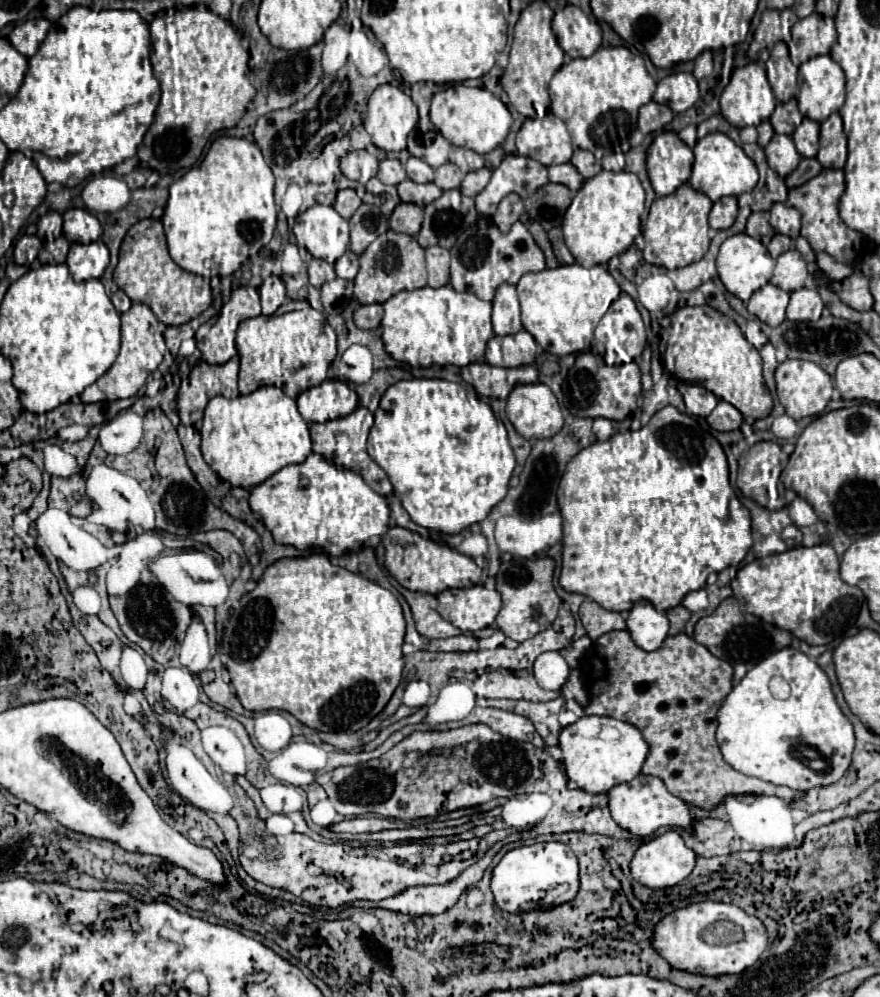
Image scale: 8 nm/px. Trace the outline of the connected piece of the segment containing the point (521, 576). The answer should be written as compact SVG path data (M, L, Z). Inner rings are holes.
M538 556L530 560L510 558L500 564L496 574L496 590L502 594L502 610L496 616L496 626L502 628L508 638L524 642L554 622L560 608L560 598L552 586L552 576L554 560L550 556Z

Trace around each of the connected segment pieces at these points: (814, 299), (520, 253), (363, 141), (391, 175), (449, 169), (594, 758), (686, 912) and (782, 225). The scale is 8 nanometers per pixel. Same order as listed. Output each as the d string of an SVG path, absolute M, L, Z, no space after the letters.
M800 288L790 294L790 304L786 308L786 318L794 322L818 320L822 314L824 302L814 288Z
M516 222L508 234L500 234L494 224L488 224L486 228L470 226L470 230L464 230L458 236L450 250L450 286L456 292L472 292L480 300L492 300L500 284L516 284L524 274L540 272L544 268L544 254L522 222Z
M363 125L353 128L350 131L349 136L352 147L355 150L365 149L366 146L370 144L370 138L368 138L368 134L366 134L366 130Z
M386 158L386 160L380 162L378 180L382 184L398 184L398 182L406 180L406 170L396 158Z
M444 164L440 168L436 168L436 178L434 178L434 184L442 190L452 190L452 188L460 188L462 184L462 178L464 178L464 172L454 166L454 164Z
M582 716L578 722L562 728L560 750L564 754L564 770L578 788L600 794L608 792L612 786L634 780L648 756L648 742L630 722L622 722L610 716Z
M696 902L666 914L654 930L654 948L676 968L702 976L740 974L750 968L768 946L766 926L740 906L724 902Z
M774 204L770 210L770 224L778 234L796 240L800 236L800 214L786 204Z

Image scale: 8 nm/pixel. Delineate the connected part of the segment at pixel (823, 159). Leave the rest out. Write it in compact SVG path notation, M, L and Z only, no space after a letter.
M834 112L826 122L820 124L820 150L816 158L824 168L844 168L846 154L848 152L842 118Z

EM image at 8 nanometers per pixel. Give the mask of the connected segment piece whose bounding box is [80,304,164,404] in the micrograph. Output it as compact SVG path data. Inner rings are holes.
M132 304L128 312L122 316L122 348L116 358L116 362L108 368L104 376L100 376L92 386L88 386L82 394L80 400L84 404L96 402L96 392L102 392L106 400L120 400L120 398L130 398L134 396L144 384L148 374L152 374L158 364L162 362L164 356L164 338L162 338L162 324L156 320L152 310L144 304Z

